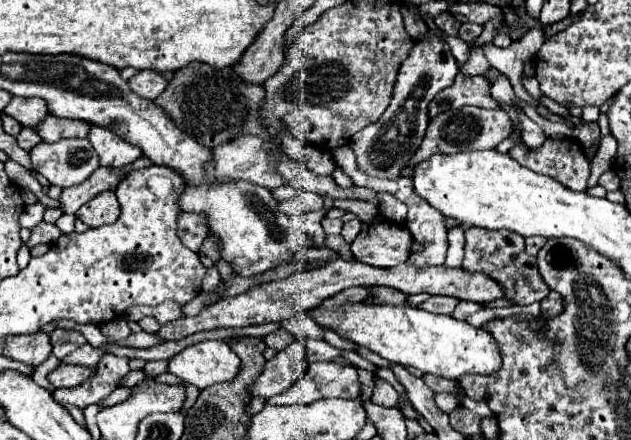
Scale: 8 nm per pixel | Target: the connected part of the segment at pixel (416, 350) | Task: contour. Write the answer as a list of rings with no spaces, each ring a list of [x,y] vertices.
[[[346,303],[336,309],[310,307],[300,309],[300,313],[308,313],[318,325],[336,331],[342,339],[366,347],[392,363],[416,367],[424,375],[432,373],[446,379],[460,379],[466,373],[488,375],[500,367],[500,355],[492,335],[450,315],[432,315],[420,307],[388,303]]]

